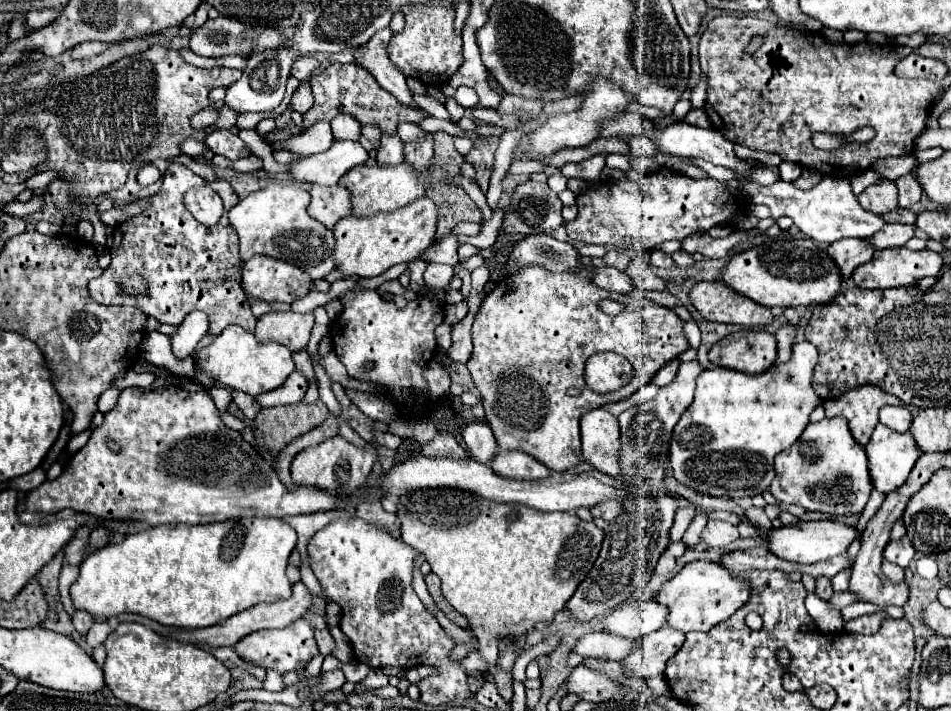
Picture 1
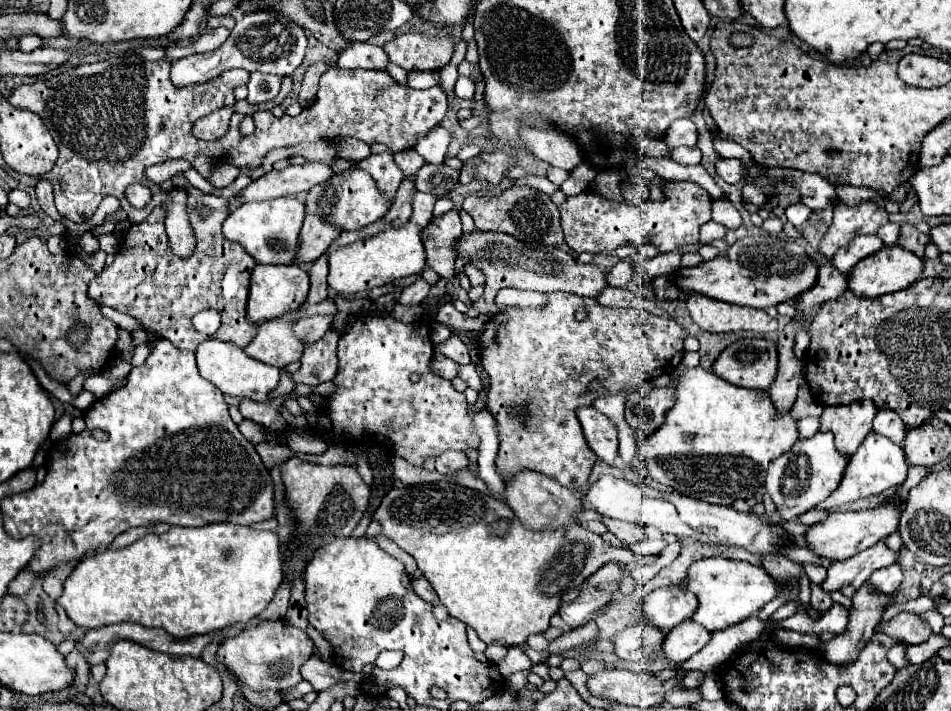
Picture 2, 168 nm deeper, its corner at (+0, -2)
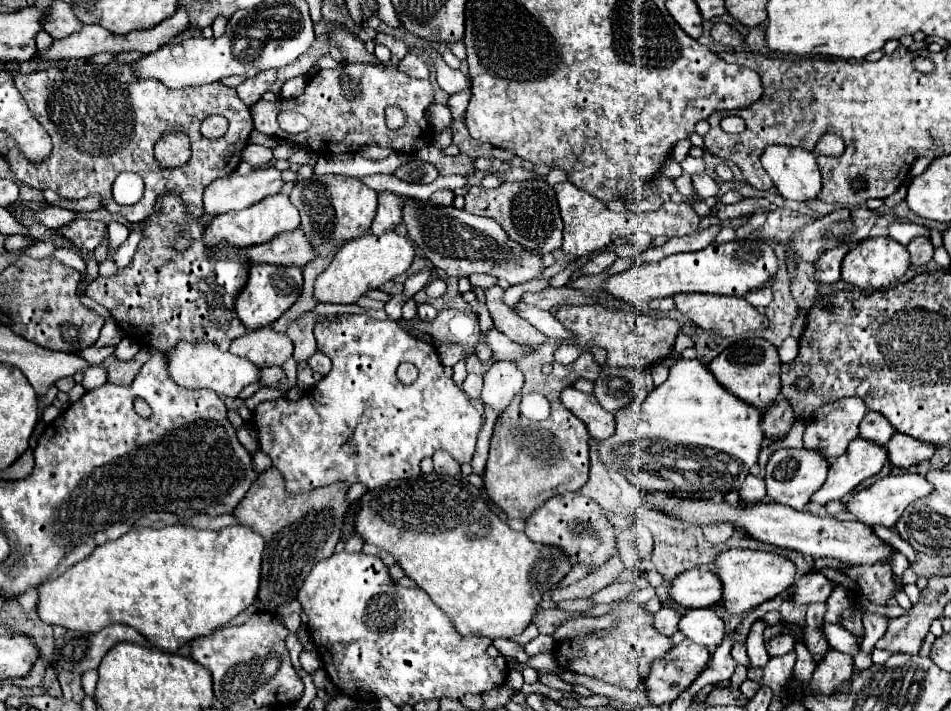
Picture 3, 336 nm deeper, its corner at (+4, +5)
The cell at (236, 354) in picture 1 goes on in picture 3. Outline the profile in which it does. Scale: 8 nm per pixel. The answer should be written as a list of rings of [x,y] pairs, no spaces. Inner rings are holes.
[[[208,340],[180,342],[178,346],[174,346],[170,352],[168,368],[176,384],[182,384],[184,388],[210,388],[220,396],[238,396],[244,386],[260,380],[260,368],[256,364],[230,352],[222,352]]]

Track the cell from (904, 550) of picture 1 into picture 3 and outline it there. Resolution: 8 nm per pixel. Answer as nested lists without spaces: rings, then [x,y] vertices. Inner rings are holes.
[[[810,572],[798,580],[794,598],[798,604],[824,602],[824,600],[828,600],[830,592],[832,592],[830,580],[822,572]]]

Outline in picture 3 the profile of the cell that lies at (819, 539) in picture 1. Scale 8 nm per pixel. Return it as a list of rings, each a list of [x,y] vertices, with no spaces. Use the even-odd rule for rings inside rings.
[[[900,474],[900,476],[886,476],[886,478],[880,478],[878,482],[874,482],[870,488],[854,494],[848,502],[846,502],[846,510],[856,516],[858,522],[862,522],[864,526],[868,528],[876,528],[876,526],[886,526],[886,528],[892,528],[898,518],[902,516],[904,508],[914,502],[916,498],[924,498],[932,492],[932,484],[926,482],[924,476],[920,474]]]

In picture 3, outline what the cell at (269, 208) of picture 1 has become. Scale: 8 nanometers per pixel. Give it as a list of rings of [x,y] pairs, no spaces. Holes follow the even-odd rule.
[[[274,194],[268,196],[266,200],[260,200],[244,210],[238,212],[226,212],[220,216],[214,216],[214,220],[208,224],[208,230],[204,234],[204,240],[208,244],[218,244],[218,242],[226,242],[230,246],[240,246],[240,248],[248,248],[248,246],[258,246],[258,244],[266,244],[270,242],[274,236],[294,230],[300,226],[300,214],[294,208],[294,204],[290,202],[288,194]]]

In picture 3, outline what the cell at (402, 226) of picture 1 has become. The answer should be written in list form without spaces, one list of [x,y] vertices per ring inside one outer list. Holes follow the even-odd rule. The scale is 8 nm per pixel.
[[[388,230],[380,236],[376,234],[364,234],[356,240],[346,242],[330,266],[318,276],[314,286],[314,298],[316,302],[336,302],[336,304],[352,304],[360,296],[364,296],[366,290],[378,288],[384,282],[404,274],[412,260],[414,260],[414,244],[408,236],[398,234],[396,230]]]

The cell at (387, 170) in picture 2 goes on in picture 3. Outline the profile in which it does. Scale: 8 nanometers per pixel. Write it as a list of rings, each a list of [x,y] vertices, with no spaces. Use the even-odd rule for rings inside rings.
[[[380,192],[378,194],[378,214],[372,222],[370,232],[382,234],[386,230],[394,230],[402,222],[402,196],[394,192]]]

